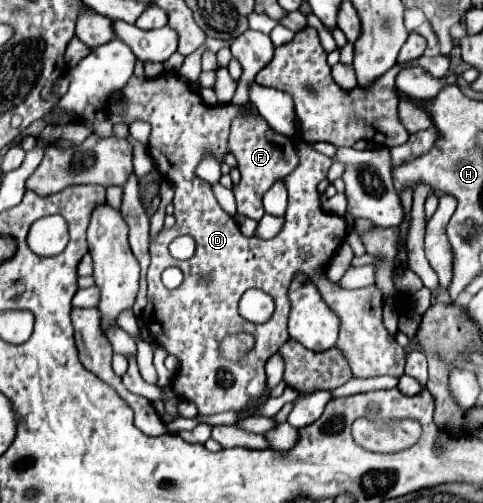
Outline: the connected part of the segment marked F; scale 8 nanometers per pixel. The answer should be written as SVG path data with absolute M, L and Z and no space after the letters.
M245 114L245 116L233 118L231 122L229 152L237 158L239 172L241 172L239 184L233 186L233 194L237 200L237 212L247 218L261 220L261 216L265 214L263 204L261 204L263 194L285 174L283 166L287 166L287 174L289 174L299 164L297 150L293 150L293 140L289 136L281 136L273 132L269 124L265 122L265 118L261 118L259 114Z

